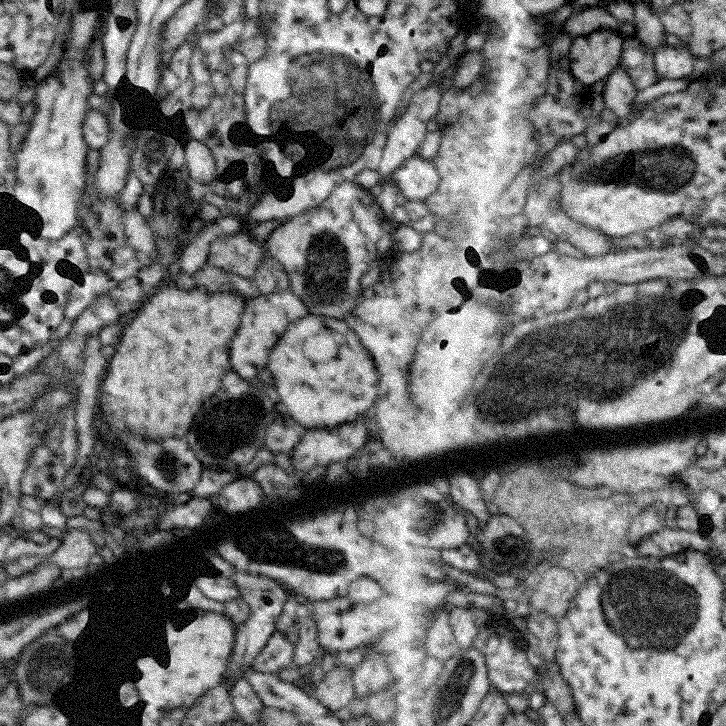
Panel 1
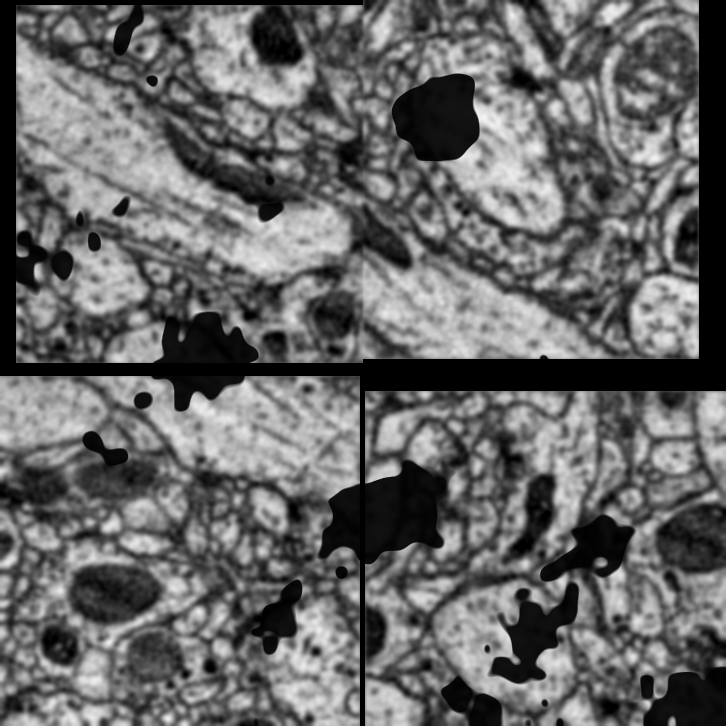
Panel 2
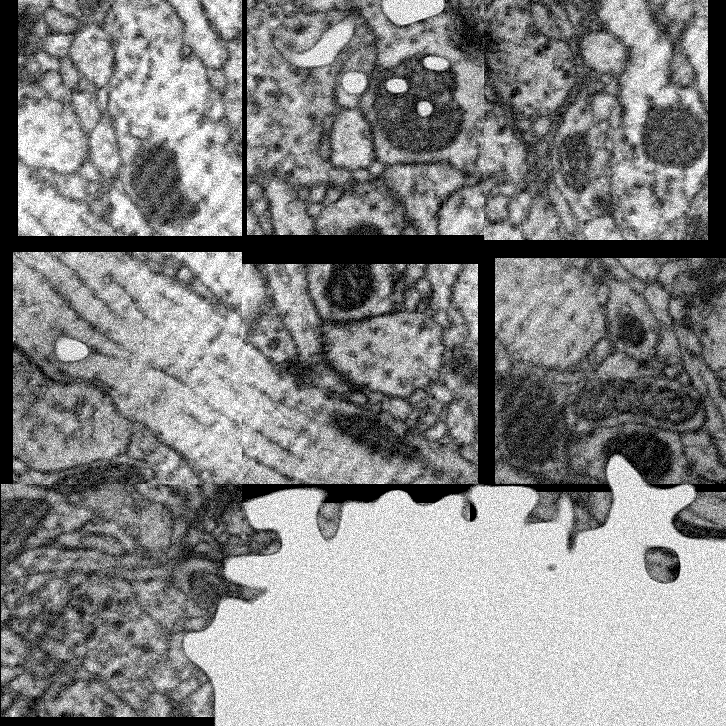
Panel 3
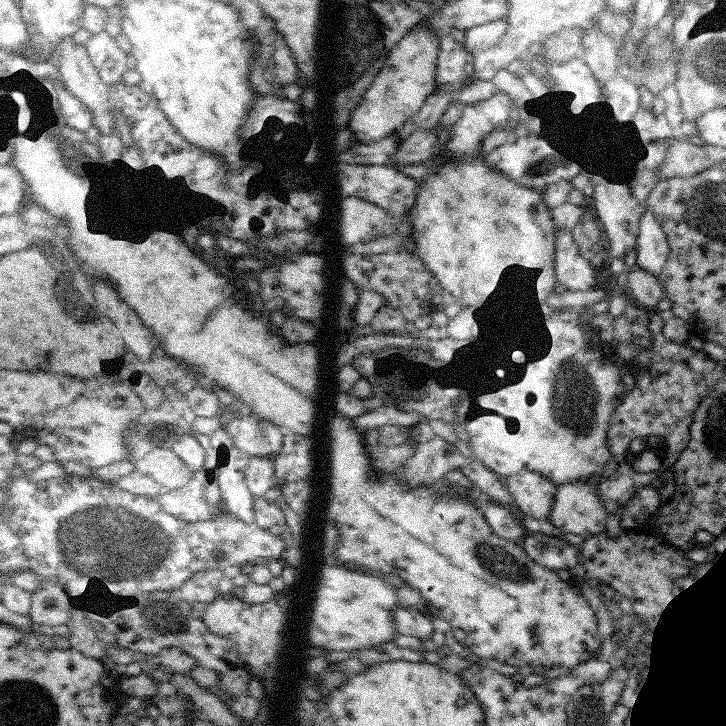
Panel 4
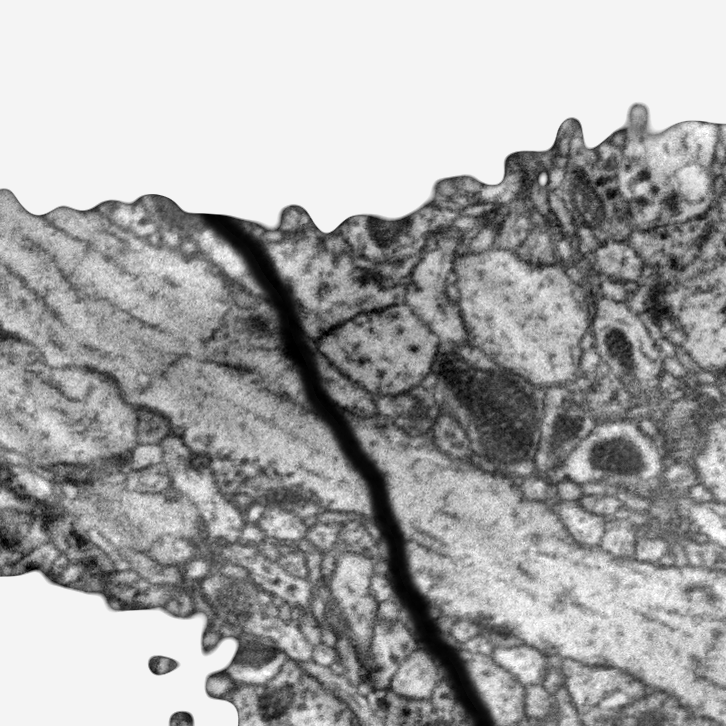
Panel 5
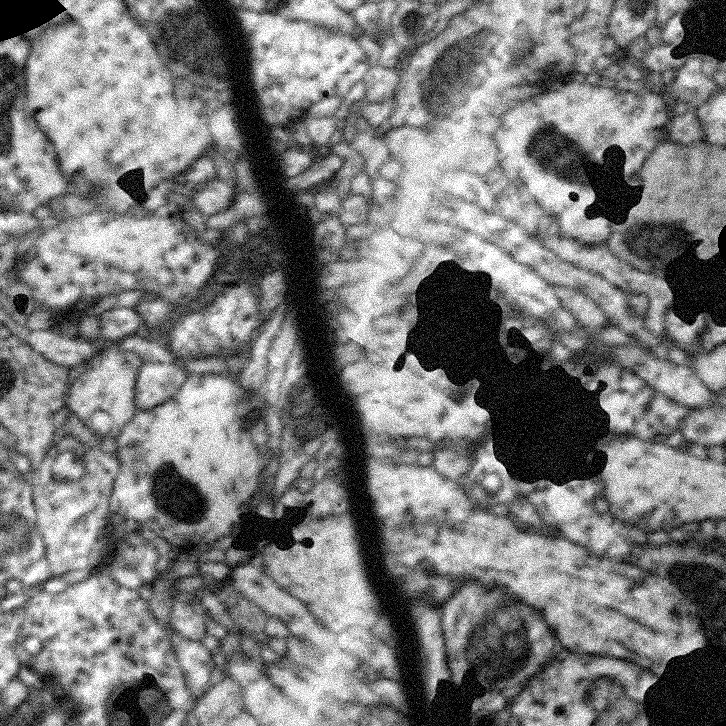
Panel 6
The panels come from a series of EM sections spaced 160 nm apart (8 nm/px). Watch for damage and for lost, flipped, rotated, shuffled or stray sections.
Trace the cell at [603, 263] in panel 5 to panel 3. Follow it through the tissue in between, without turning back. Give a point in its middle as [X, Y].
[602, 233]

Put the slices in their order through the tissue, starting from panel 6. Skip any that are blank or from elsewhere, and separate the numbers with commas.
6, 4, 2, 3, 5, 1

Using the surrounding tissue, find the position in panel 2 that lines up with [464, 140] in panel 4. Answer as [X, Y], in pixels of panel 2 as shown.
[460, 524]

